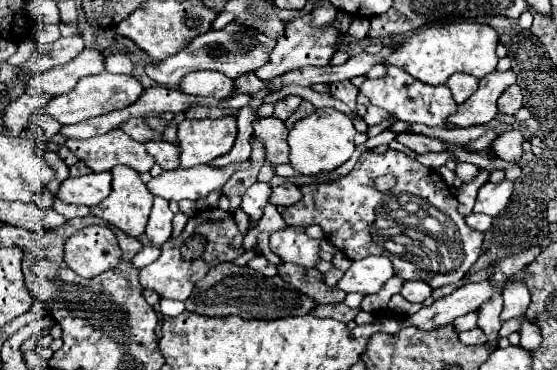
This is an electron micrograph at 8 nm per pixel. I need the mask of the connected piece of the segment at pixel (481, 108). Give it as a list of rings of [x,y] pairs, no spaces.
[[[494,70],[488,76],[484,76],[480,80],[478,90],[464,104],[460,104],[460,108],[454,116],[448,118],[448,128],[452,128],[452,126],[468,128],[468,126],[484,124],[484,122],[490,122],[492,118],[496,118],[496,114],[498,114],[496,100],[514,82],[516,82],[516,74],[512,70],[506,70],[506,72]]]

